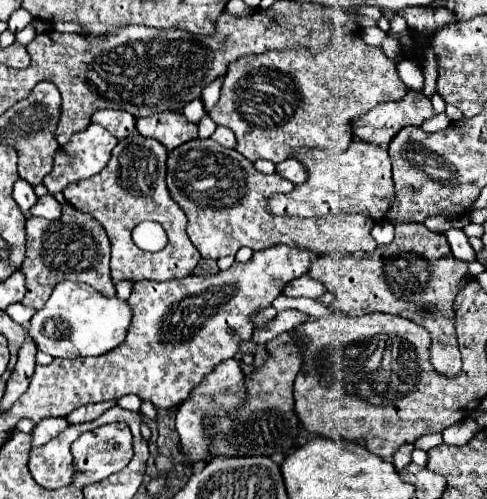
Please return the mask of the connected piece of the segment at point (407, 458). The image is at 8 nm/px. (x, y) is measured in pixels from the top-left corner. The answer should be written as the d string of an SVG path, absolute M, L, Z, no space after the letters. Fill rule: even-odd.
M404 444L404 446L400 446L400 450L398 450L398 452L394 454L394 458L392 458L396 470L402 470L406 464L412 462L412 452L414 452L414 446L412 446L412 444Z

